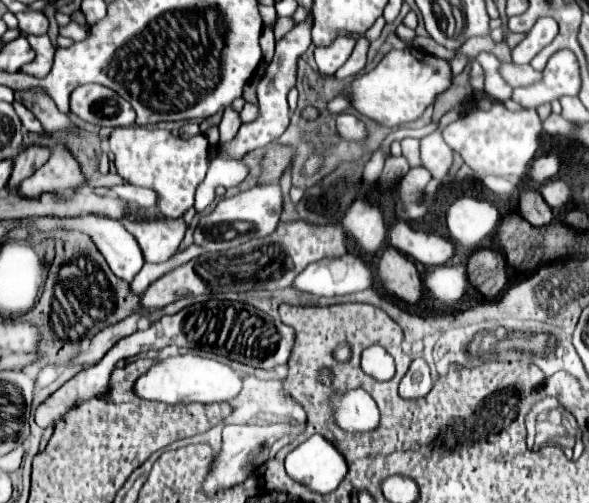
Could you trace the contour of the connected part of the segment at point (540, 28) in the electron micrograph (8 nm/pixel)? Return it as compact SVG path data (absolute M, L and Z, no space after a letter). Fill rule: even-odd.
M542 18L534 24L534 28L528 32L528 36L512 48L512 60L514 64L528 64L544 46L548 46L554 36L558 34L558 24L552 18Z

